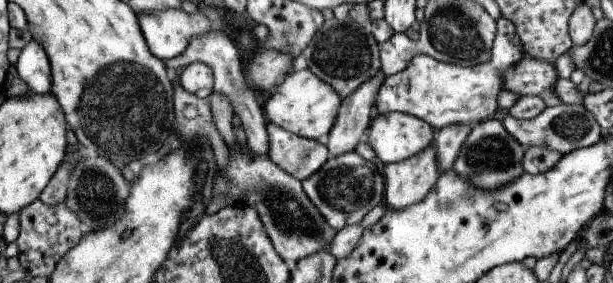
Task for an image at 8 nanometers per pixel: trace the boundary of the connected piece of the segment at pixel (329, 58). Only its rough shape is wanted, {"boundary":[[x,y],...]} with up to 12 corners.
{"boundary":[[322,21],[301,54],[340,98],[380,70],[359,24]]}

